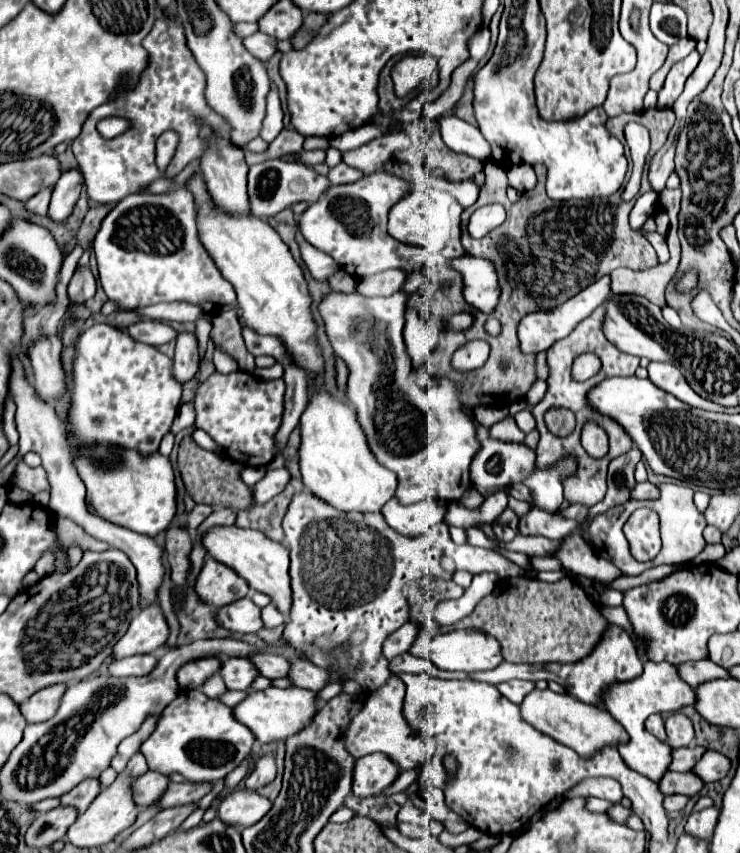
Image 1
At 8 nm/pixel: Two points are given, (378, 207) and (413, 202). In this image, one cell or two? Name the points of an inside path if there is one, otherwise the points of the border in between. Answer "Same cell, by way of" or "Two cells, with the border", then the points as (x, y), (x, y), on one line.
Two cells, with the border (410, 191), (399, 203), (396, 203), (390, 209), (387, 226), (388, 233), (394, 239), (406, 243), (406, 245), (424, 248), (433, 255)

